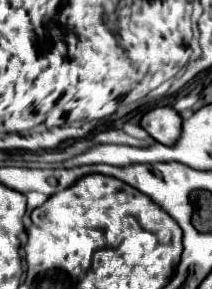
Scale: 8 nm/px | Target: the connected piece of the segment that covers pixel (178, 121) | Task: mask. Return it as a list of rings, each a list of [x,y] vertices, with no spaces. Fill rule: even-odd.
[[[159,106],[145,112],[139,126],[147,130],[157,142],[169,146],[175,144],[175,140],[181,136],[183,118],[171,106]]]

